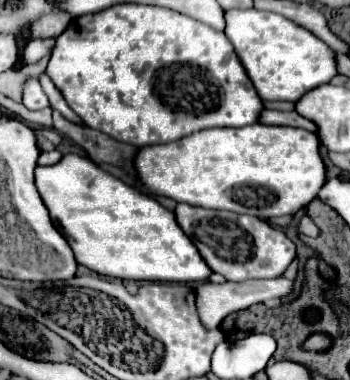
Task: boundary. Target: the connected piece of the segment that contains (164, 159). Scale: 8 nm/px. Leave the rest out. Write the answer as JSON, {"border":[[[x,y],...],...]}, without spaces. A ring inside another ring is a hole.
{"border":[[[264,124],[212,128],[172,144],[138,148],[134,168],[142,186],[154,196],[258,218],[292,216],[308,206],[326,182],[318,146],[316,134],[302,128]]]}

